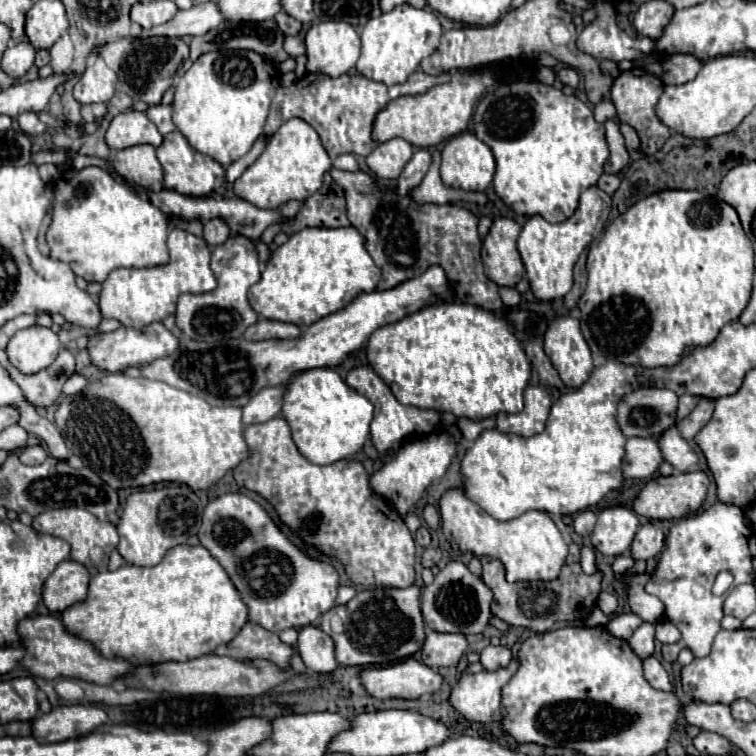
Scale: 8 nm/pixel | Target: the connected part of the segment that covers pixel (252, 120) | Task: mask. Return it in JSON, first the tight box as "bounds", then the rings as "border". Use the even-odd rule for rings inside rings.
{"bounds":[173,50,273,166],"border":[[[215,50],[199,56],[175,84],[173,122],[197,152],[203,152],[213,160],[217,160],[219,164],[229,166],[237,158],[245,156],[255,144],[255,140],[261,136],[271,98],[273,98],[273,84],[269,66],[263,56],[251,50],[219,50],[219,52]]]}

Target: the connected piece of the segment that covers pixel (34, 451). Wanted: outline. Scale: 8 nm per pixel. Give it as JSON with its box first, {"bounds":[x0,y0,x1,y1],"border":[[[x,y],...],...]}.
{"bounds":[19,446,47,466],"border":[[[31,446],[31,448],[25,448],[21,454],[19,454],[19,460],[27,466],[35,466],[35,464],[41,464],[43,460],[47,458],[47,450],[43,446]]]}

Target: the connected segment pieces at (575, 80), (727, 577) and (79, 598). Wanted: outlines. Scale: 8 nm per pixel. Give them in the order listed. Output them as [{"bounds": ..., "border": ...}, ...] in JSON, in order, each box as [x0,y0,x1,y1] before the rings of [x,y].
[{"bounds":[557,66,579,88],"border":[[[563,66],[563,68],[557,72],[557,76],[559,76],[559,80],[561,80],[565,86],[577,88],[577,84],[579,84],[579,76],[577,76],[577,72],[575,72],[573,68],[569,68],[569,66]]]},{"bounds":[713,570,733,596],"border":[[[723,570],[723,572],[719,572],[719,576],[717,576],[717,580],[715,580],[713,592],[715,592],[717,596],[721,596],[721,594],[725,594],[725,592],[731,588],[731,584],[733,584],[733,576],[731,576],[731,572]]]},{"bounds":[43,560,89,614],"border":[[[65,560],[47,578],[43,588],[43,602],[51,614],[57,614],[77,602],[83,602],[87,598],[87,590],[89,590],[87,568],[75,560]]]}]

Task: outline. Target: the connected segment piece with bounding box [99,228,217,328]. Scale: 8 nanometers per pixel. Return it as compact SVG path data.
M173 228L167 240L171 260L165 266L153 268L117 268L103 282L103 290L99 294L99 310L101 316L119 320L123 326L143 328L153 322L161 322L171 316L177 306L179 294L203 294L217 286L215 276L209 268L209 246L203 238L197 238L181 228Z

